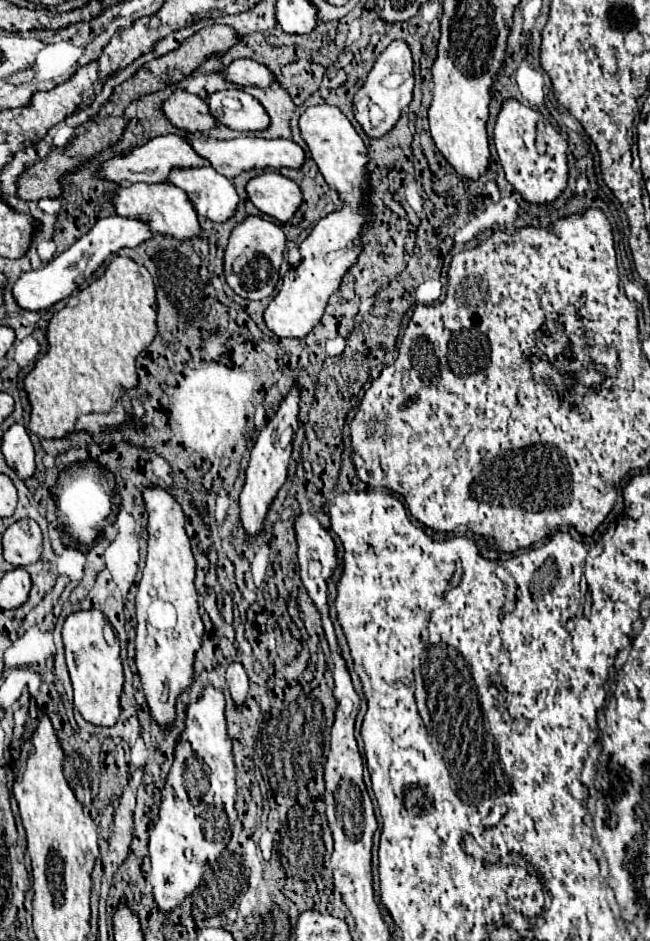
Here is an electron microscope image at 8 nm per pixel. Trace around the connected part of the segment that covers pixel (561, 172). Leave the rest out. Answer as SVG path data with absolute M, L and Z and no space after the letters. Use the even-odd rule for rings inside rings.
M506 100L496 118L494 146L506 172L506 180L528 204L550 204L562 196L568 184L568 142L550 126L548 120L542 118L540 112L526 108L518 100ZM538 122L544 122L546 128L544 130L546 146L542 150L536 144Z

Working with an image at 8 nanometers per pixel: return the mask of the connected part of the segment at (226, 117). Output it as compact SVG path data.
M230 88L214 92L208 98L208 106L212 116L232 130L256 132L270 126L270 116L266 116L266 108L262 108L262 104L244 90Z

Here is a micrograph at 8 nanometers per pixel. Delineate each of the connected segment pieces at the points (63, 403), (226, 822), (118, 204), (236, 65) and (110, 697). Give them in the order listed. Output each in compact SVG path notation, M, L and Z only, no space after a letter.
M114 256L104 276L78 294L78 304L74 308L66 306L54 314L48 324L46 336L50 348L44 358L36 360L34 370L24 380L24 388L32 404L32 418L28 426L30 432L52 440L80 430L98 434L104 430L118 430L124 424L136 424L124 410L120 396L128 388L138 386L134 362L136 356L150 346L156 332L156 290L150 272L130 258Z
M208 686L206 692L200 696L196 704L192 704L186 712L186 728L180 736L176 750L174 750L174 764L170 776L166 780L162 792L162 806L160 818L150 832L150 884L152 884L152 898L158 904L158 910L168 914L176 906L184 902L202 882L204 868L214 864L220 852L230 842L230 822L236 818L236 782L234 782L234 758L232 758L232 742L226 734L226 718L224 718L224 696L214 686Z
M128 184L120 186L120 190L114 194L114 208L118 216L130 216L134 220L146 220L150 224L150 230L156 234L170 236L180 242L194 240L202 234L198 214L194 210L194 204L190 204L190 198L186 192L176 188L174 184Z
M244 58L244 60L234 60L226 68L226 80L240 84L240 86L256 86L256 88L268 88L276 84L274 74L260 62Z
M80 610L66 618L62 628L62 640L66 650L66 664L70 670L74 686L74 708L82 718L94 726L114 726L120 716L120 696L122 696L122 662L120 646L114 638L112 644L104 634L106 620L98 610Z

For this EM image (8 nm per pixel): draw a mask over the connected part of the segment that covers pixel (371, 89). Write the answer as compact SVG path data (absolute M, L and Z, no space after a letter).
M394 40L378 56L374 68L368 74L366 84L354 96L354 116L370 138L382 138L392 130L402 110L412 102L414 72L412 72L412 52L404 40Z

